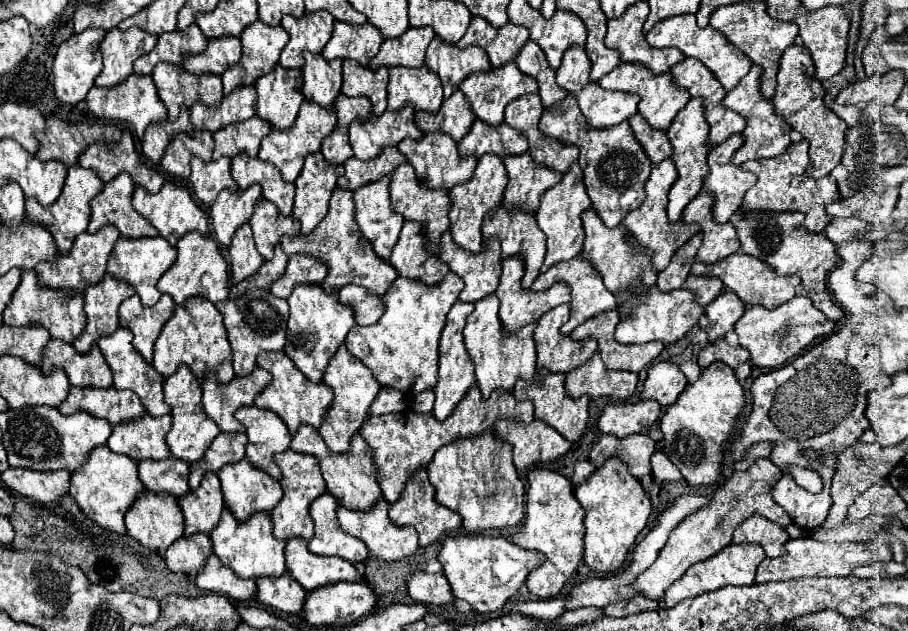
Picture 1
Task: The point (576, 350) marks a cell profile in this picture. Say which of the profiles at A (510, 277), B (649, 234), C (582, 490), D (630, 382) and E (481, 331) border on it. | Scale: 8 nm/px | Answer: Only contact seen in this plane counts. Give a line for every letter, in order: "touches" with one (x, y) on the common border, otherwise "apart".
A: touches (550, 309)
B: apart
C: apart
D: touches (582, 363)
E: touches (534, 344)

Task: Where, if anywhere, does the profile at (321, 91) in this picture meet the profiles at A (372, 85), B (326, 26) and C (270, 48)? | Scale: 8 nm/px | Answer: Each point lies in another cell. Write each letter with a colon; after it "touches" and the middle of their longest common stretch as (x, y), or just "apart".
A: touches (341, 76)
B: touches (303, 57)
C: apart

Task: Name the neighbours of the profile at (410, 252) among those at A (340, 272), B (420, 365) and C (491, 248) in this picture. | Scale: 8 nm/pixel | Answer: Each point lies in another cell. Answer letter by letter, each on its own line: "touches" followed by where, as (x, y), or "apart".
A: touches (393, 267)
B: touches (423, 281)
C: touches (444, 262)

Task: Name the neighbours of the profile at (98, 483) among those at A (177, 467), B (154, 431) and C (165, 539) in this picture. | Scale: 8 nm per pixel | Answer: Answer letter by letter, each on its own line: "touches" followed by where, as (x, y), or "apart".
A: touches (138, 476)
B: touches (121, 453)
C: touches (127, 509)

